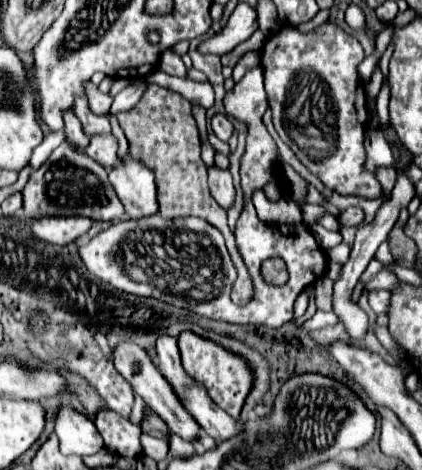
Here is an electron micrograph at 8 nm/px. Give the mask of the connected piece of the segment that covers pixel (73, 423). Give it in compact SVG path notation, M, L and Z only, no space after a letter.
M62 404L54 418L54 432L60 438L62 454L96 454L102 450L104 442L98 434L94 422L82 412L74 410L70 404Z

